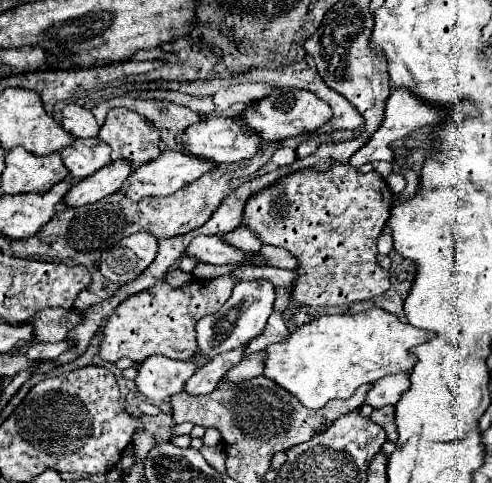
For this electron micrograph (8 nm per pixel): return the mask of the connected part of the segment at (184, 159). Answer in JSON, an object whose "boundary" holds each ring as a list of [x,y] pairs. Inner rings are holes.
{"boundary":[[[162,152],[156,160],[152,160],[152,162],[148,162],[148,164],[142,164],[140,168],[136,168],[136,170],[132,172],[132,176],[128,178],[126,194],[128,194],[128,198],[134,198],[134,200],[140,200],[140,198],[146,198],[146,196],[170,196],[170,194],[174,194],[176,190],[180,190],[180,186],[192,184],[194,180],[198,180],[200,176],[208,174],[208,172],[214,170],[214,168],[216,168],[216,164],[212,164],[212,162],[206,160],[206,158],[194,156],[194,154]]]}

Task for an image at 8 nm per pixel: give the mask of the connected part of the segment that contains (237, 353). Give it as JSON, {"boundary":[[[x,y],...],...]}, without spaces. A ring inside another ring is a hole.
{"boundary":[[[238,346],[236,350],[228,350],[228,352],[218,354],[216,358],[212,358],[206,366],[202,366],[202,368],[186,382],[184,392],[194,394],[194,396],[198,396],[198,394],[210,394],[210,392],[216,388],[218,380],[220,380],[232,366],[236,366],[236,364],[240,362],[240,358],[242,358],[242,354],[244,354],[244,348],[246,348],[246,346]]]}

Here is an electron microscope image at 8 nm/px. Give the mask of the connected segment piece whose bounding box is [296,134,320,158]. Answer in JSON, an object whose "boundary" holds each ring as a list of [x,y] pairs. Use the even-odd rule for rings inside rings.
{"boundary":[[[314,134],[312,138],[308,138],[306,142],[302,142],[302,144],[296,148],[296,156],[298,156],[298,158],[304,158],[304,156],[316,152],[318,146],[320,146],[320,134]]]}

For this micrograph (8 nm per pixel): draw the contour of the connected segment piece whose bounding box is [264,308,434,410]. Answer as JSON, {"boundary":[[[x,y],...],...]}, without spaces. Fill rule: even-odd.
{"boundary":[[[372,308],[360,314],[336,314],[336,316],[322,316],[312,320],[310,324],[300,326],[292,332],[284,342],[268,346],[268,358],[264,360],[264,376],[272,378],[288,392],[292,392],[306,408],[320,410],[334,398],[348,398],[354,390],[362,384],[372,384],[388,374],[410,372],[416,364],[416,356],[410,352],[412,346],[424,344],[432,338],[432,332],[408,326],[408,322],[400,322],[398,316],[382,310]]]}

